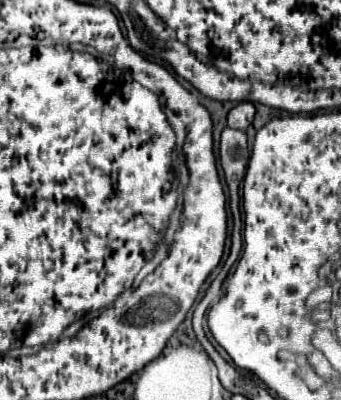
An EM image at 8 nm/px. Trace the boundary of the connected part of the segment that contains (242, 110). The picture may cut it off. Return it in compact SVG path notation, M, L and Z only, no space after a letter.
M241 102L229 112L227 126L237 130L247 130L253 124L253 118L255 118L255 106L251 102Z

